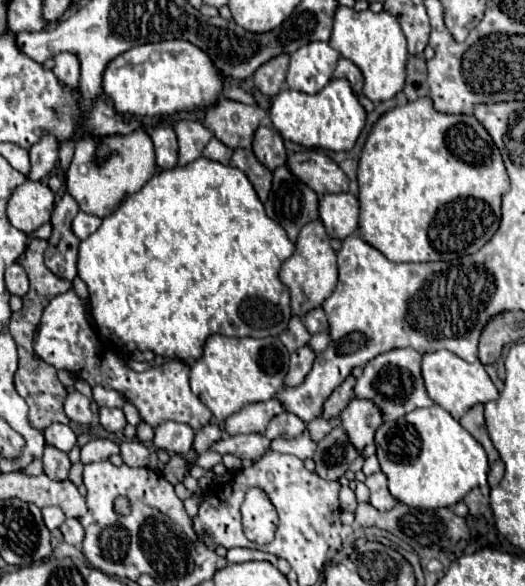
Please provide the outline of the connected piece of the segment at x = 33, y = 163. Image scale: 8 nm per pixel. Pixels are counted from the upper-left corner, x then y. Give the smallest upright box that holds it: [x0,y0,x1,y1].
[30,135,58,181]

